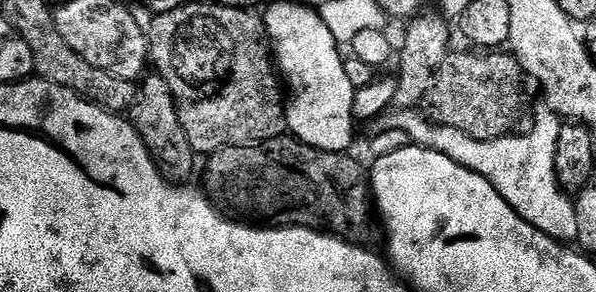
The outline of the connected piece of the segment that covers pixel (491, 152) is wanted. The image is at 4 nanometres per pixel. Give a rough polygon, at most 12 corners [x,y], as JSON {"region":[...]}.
{"region":[[388,109],[370,133],[405,132],[477,172],[529,225],[577,239],[555,175],[561,119],[488,142]]}

